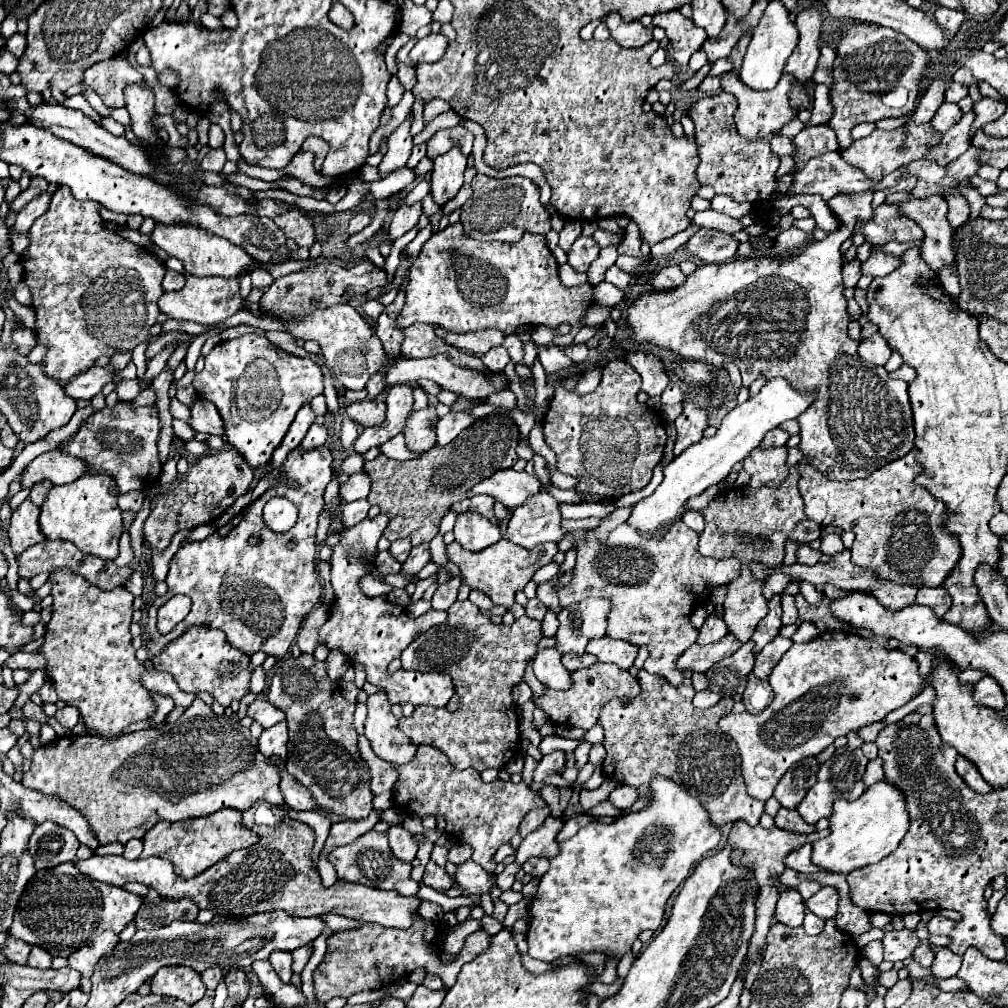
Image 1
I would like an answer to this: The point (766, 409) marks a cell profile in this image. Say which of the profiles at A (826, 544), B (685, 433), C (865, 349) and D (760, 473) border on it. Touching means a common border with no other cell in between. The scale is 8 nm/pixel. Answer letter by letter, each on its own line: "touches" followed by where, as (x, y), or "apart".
A: apart
B: touches (689, 446)
C: apart
D: touches (750, 453)

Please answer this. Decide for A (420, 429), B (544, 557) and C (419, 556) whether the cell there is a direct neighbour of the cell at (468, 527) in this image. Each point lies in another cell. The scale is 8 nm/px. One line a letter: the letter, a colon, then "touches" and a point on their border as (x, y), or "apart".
A: apart
B: touches (476, 551)
C: apart

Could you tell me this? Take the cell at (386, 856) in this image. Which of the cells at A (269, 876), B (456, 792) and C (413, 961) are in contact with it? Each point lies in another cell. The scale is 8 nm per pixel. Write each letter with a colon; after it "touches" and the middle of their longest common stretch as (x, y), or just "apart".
A: touches (377, 888)
B: apart
C: apart

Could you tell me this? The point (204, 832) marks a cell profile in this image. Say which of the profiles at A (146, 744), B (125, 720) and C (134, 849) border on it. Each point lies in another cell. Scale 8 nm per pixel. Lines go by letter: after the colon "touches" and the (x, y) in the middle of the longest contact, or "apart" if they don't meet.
A: touches (191, 818)
B: apart
C: touches (142, 848)

